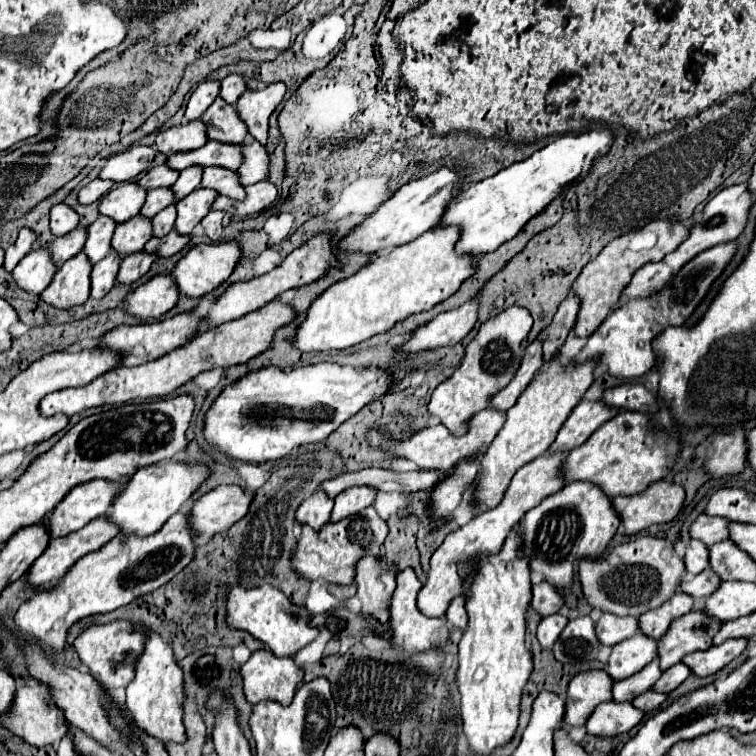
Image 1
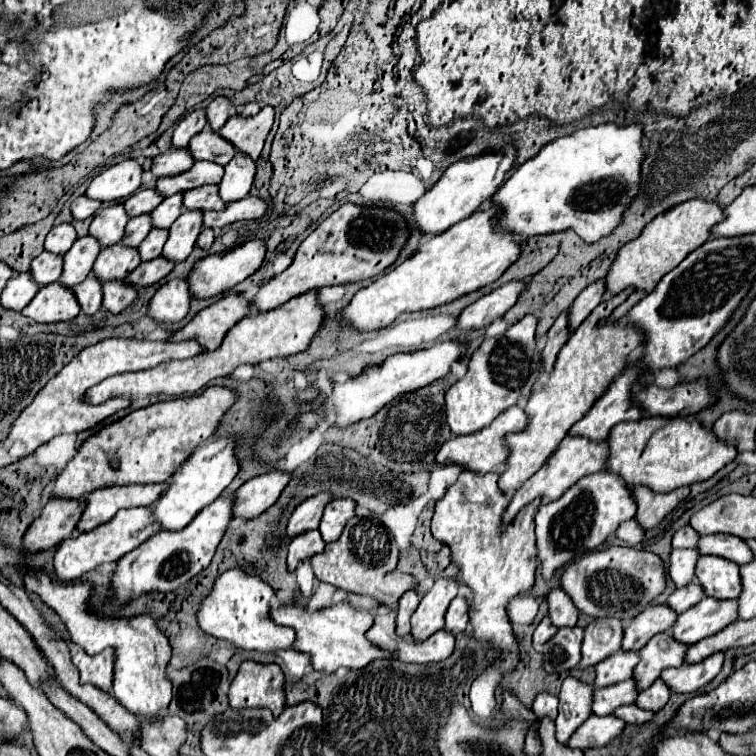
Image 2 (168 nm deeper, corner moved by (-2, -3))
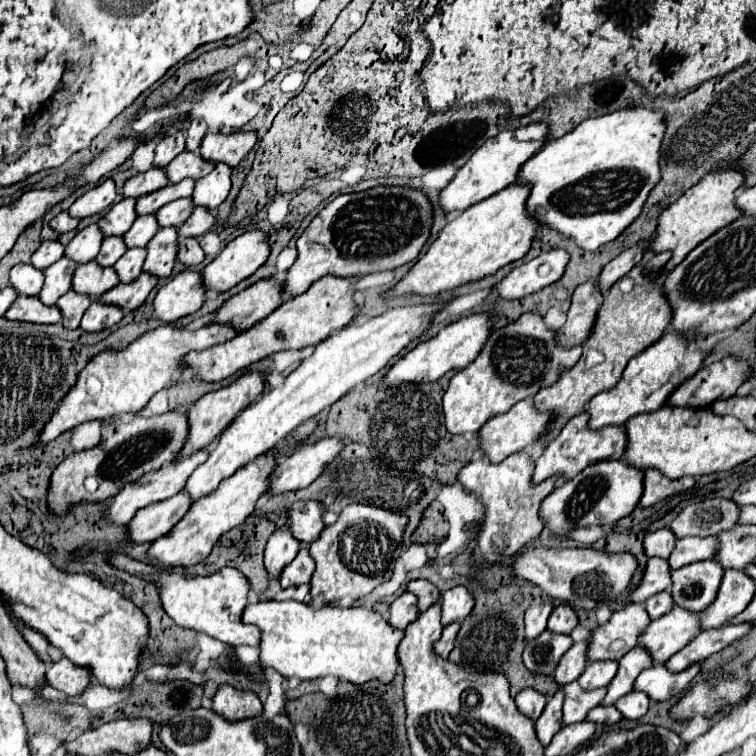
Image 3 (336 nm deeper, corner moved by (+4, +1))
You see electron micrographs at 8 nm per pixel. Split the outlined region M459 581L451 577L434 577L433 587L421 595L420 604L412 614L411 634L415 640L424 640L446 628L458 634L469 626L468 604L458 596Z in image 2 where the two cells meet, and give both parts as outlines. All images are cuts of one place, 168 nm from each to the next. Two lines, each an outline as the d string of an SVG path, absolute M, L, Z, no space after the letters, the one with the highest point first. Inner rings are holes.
M434 577L433 587L421 595L420 604L412 614L411 634L415 640L424 640L445 628L445 613L458 596L459 581L451 577Z
M457 596L448 606L445 613L446 631L458 634L469 626L468 604L464 597Z

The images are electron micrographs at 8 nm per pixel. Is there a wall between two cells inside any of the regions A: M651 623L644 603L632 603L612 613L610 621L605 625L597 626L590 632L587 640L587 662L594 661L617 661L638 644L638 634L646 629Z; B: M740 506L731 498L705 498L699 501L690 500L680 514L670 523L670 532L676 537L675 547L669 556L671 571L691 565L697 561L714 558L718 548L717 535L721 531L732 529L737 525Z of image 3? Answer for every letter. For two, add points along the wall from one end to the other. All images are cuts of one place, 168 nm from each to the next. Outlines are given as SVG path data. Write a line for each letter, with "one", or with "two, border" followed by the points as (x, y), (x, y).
A: one
B: two, border (716, 536), (702, 537), (691, 535), (677, 540)

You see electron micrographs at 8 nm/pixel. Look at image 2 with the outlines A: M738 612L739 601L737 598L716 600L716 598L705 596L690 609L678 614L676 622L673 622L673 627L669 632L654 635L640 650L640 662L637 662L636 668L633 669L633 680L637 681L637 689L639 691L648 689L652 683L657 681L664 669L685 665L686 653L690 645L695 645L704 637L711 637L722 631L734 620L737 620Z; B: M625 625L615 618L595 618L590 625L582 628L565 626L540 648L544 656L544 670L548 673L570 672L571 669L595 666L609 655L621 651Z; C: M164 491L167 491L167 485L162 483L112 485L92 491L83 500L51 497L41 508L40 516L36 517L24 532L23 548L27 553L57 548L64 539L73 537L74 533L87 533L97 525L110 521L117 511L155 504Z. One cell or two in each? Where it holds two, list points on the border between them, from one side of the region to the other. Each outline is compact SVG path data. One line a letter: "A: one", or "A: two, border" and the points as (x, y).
A: two, border (669, 632), (674, 639), (689, 645)
B: two, border (584, 629), (580, 649), (580, 666)
C: two, border (83, 500), (83, 509), (75, 525), (75, 532)

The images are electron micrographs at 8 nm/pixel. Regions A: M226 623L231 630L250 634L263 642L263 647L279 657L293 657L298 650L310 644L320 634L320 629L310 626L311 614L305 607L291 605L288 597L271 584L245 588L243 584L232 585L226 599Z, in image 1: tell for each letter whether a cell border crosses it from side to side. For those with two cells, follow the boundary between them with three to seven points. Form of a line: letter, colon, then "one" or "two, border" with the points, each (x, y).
A: one

